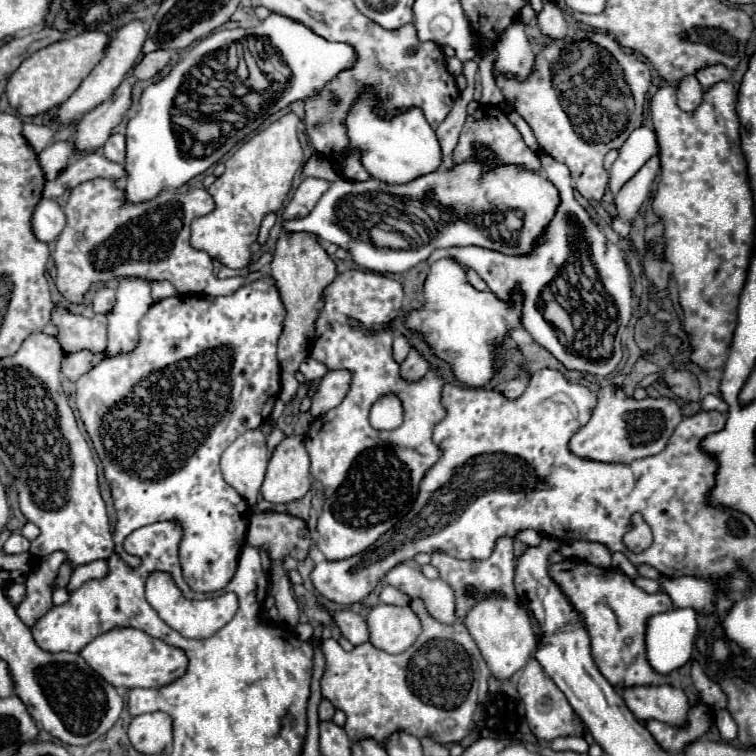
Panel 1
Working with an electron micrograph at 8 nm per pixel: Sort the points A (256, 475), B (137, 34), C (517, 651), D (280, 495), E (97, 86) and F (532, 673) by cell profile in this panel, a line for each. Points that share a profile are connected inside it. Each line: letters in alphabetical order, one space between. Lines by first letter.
A
B E
C
D
F

